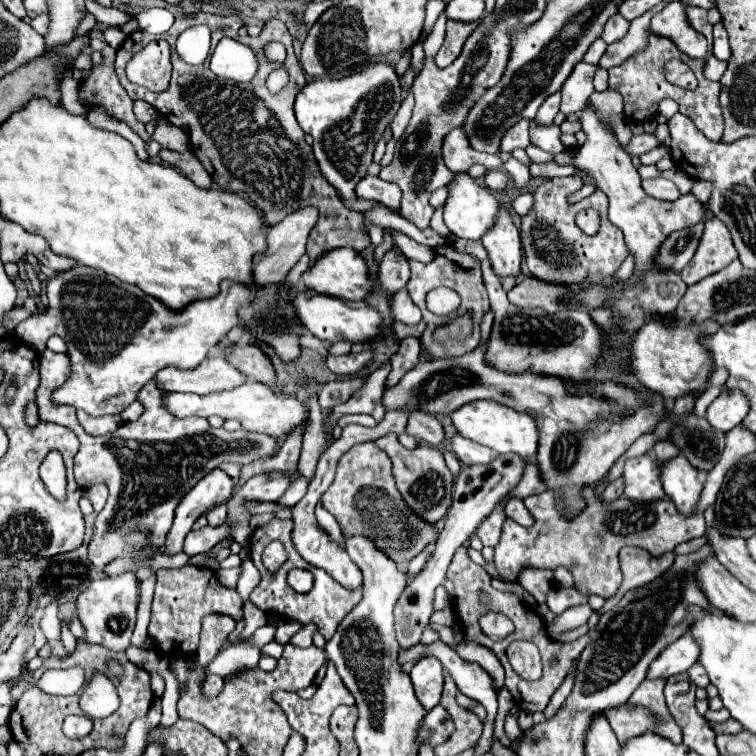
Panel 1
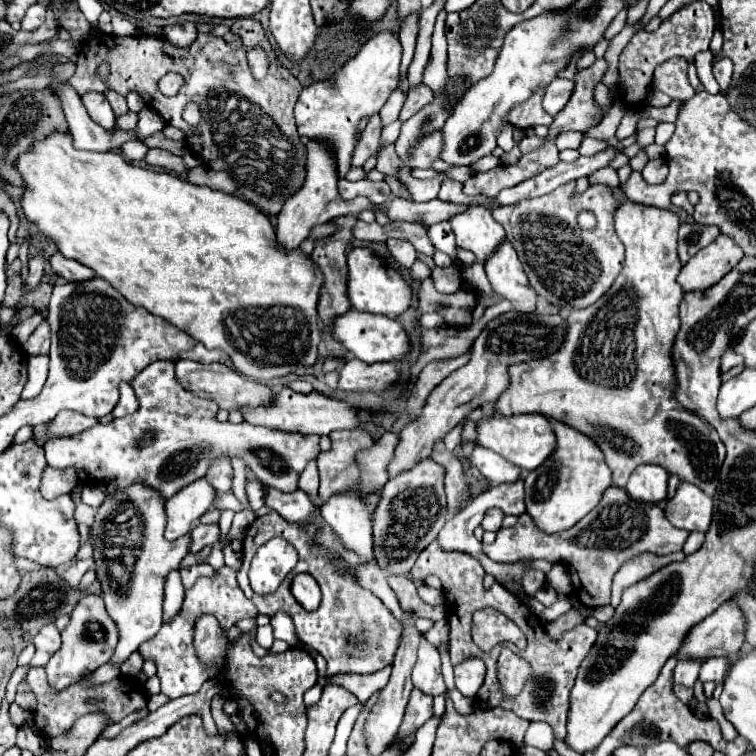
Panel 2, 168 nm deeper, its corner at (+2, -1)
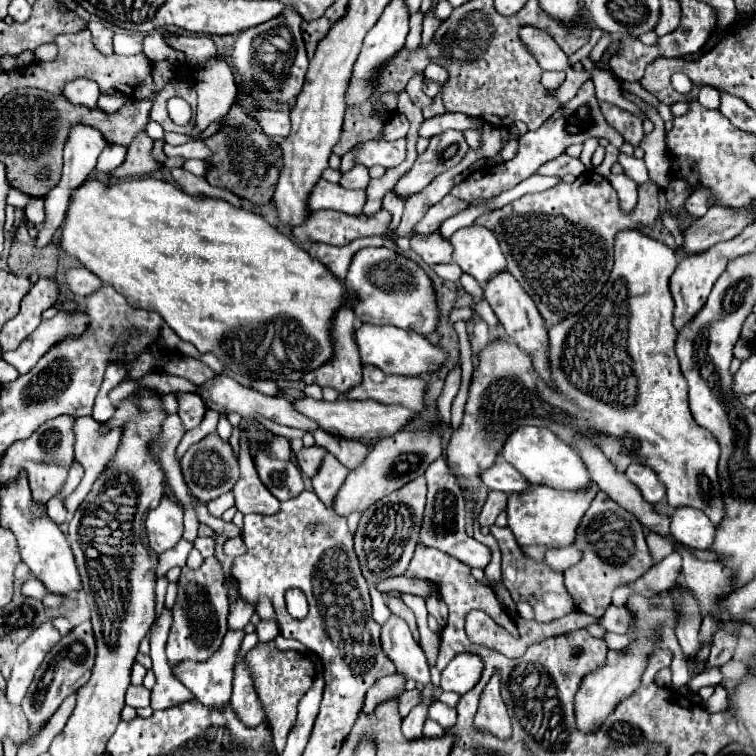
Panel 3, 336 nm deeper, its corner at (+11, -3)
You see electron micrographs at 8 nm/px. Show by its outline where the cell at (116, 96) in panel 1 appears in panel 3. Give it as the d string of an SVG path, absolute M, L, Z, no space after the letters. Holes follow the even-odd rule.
M115 94L115 96L101 96L97 106L105 112L105 114L113 114L117 112L123 104L127 102L127 96L125 94Z

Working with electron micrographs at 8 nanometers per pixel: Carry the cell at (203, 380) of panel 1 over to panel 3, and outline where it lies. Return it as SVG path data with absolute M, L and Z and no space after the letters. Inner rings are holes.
M217 374L213 376L213 380L207 380L205 384L197 386L197 394L205 400L207 408L211 410L217 410L217 412L225 412L225 414L231 414L231 412L237 412L241 414L243 418L253 418L253 416L265 416L277 424L283 424L283 426L293 426L293 428L305 428L305 430L315 430L317 424L313 424L309 418L301 416L299 412L293 412L289 400L285 400L283 396L267 396L267 394L261 394L249 386L243 386L239 382L235 382L233 378L225 376L225 374Z

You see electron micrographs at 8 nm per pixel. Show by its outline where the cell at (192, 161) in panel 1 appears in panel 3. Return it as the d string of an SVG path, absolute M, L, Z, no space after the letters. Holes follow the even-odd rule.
M145 134L145 136L137 136L137 140L133 140L133 144L129 144L125 162L115 172L111 172L111 176L117 176L117 178L143 176L143 174L153 174L161 168L163 168L163 164L153 158L151 138Z

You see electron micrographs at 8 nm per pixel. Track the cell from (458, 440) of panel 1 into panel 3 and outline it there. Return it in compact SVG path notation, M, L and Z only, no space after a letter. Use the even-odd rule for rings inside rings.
M503 460L481 470L479 478L489 490L501 490L507 494L523 492L527 488L527 480L513 466L509 466L509 462L503 462Z

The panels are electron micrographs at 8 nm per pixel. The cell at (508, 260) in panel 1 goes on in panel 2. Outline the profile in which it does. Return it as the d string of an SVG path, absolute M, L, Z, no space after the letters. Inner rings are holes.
M504 240L494 256L488 258L486 276L492 284L494 294L510 300L516 312L536 314L538 294L532 290L532 286L528 286L522 262L518 260L518 254L510 246L510 242Z

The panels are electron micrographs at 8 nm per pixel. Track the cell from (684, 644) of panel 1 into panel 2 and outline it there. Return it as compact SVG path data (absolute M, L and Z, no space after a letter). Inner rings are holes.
M728 600L714 614L690 630L676 656L678 660L712 656L734 658L746 640L744 630L746 622L742 622L742 610L738 610L736 602Z

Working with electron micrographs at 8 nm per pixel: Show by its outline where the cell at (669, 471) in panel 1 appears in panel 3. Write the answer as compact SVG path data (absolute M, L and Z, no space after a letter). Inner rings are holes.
M681 506L671 512L669 520L671 520L671 534L681 544L705 550L711 548L715 538L715 524L711 524L705 512L691 506Z

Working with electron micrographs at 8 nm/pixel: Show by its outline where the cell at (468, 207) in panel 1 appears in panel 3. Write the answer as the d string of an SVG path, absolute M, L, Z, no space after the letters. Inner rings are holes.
M471 224L461 228L449 238L449 242L453 246L453 262L479 284L485 284L489 276L495 276L495 272L507 270L499 242L485 226Z

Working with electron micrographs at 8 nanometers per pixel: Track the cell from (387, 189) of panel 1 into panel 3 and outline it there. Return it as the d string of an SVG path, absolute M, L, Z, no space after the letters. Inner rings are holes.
M319 180L309 198L309 210L339 210L345 214L361 214L367 202L365 190L347 190L341 184Z

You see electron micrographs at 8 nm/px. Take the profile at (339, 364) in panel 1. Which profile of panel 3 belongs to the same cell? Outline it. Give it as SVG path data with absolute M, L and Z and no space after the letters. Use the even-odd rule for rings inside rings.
M363 366L361 384L343 392L341 400L377 400L381 404L399 404L413 412L423 408L425 382L415 376L391 376L375 366Z

